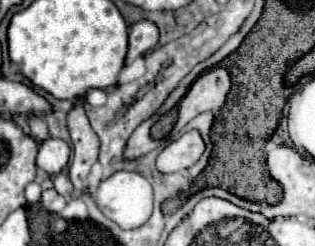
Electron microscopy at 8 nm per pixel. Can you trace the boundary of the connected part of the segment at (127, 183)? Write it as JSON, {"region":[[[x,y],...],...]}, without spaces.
{"region":[[[115,172],[99,184],[93,200],[123,230],[143,226],[153,212],[153,188],[139,172]]]}

